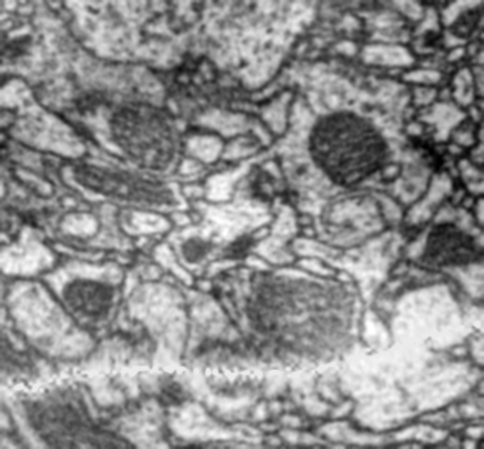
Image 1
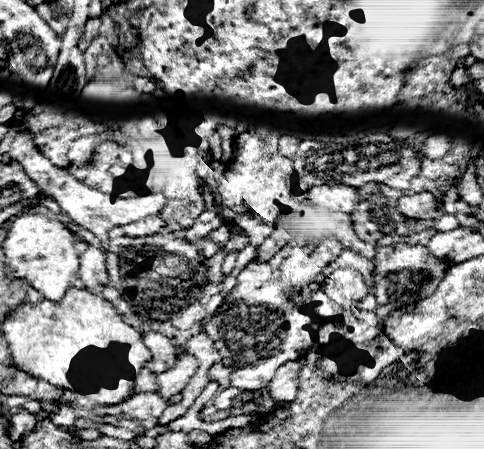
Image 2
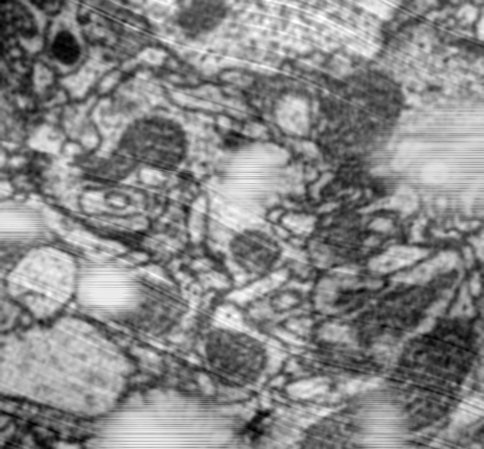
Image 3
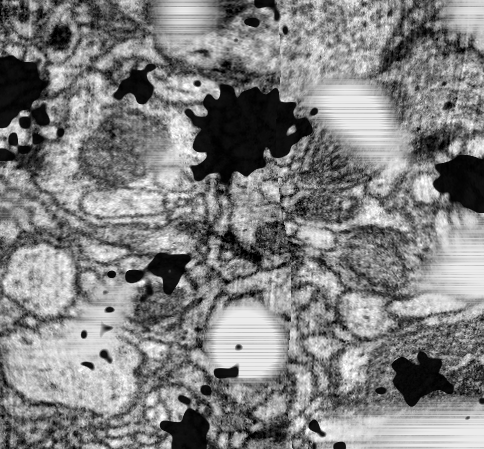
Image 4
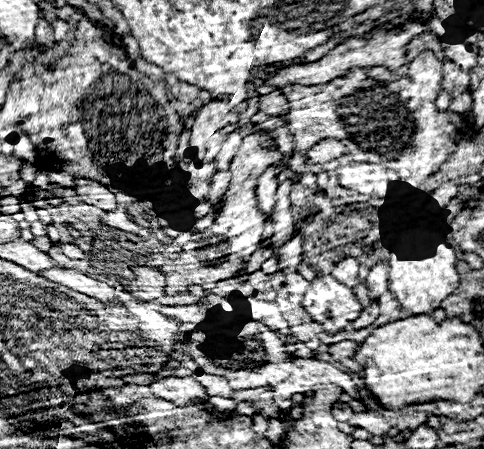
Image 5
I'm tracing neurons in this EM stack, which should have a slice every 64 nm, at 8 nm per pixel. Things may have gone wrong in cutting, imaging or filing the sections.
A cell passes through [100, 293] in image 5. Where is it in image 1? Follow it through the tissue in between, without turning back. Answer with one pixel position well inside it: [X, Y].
[28, 255]

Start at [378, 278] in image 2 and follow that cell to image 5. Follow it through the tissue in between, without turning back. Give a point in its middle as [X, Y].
[149, 280]

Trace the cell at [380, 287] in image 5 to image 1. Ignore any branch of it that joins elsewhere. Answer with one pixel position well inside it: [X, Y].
[377, 335]

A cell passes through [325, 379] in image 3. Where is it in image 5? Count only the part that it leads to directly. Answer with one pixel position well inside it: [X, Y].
[179, 389]

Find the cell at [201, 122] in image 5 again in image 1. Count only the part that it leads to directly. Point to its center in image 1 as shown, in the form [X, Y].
[206, 148]

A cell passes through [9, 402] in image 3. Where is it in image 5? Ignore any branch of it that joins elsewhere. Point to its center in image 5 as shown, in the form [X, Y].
[453, 411]

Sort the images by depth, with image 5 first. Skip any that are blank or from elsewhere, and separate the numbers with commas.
5, 4, 3, 2, 1

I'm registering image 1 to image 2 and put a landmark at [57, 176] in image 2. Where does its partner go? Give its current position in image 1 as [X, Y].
[402, 230]

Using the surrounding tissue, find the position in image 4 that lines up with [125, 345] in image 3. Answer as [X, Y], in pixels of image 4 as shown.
[141, 342]

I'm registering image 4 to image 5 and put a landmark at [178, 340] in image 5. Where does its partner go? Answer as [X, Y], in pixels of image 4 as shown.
[316, 381]

